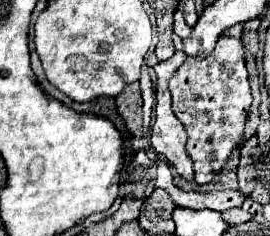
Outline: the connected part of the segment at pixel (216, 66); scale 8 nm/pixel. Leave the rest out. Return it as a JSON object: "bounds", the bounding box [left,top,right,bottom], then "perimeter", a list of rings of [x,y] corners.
{"bounds":[170,37,252,183],"perimeter":[[[220,37],[208,57],[186,57],[170,79],[172,109],[188,131],[188,155],[194,161],[196,183],[210,183],[224,167],[230,151],[240,143],[248,107],[252,103],[244,47],[240,39]]]}

